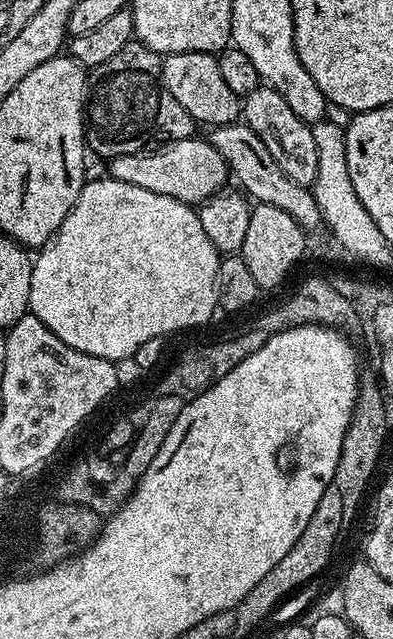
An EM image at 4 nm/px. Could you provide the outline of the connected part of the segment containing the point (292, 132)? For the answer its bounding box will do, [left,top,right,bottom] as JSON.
[240,84,316,187]

